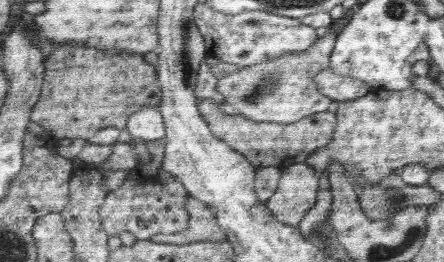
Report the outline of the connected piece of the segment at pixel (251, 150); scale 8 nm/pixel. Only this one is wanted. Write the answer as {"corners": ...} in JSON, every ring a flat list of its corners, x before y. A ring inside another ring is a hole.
{"corners":[[211,99,199,100,198,110,208,124,210,132,226,142,233,150,239,152,253,165,255,170,269,166,283,169,290,165,304,163,315,150,331,144,338,119,335,113,319,112,292,124,259,122,247,120,237,115,225,115,219,110,219,104]]}

